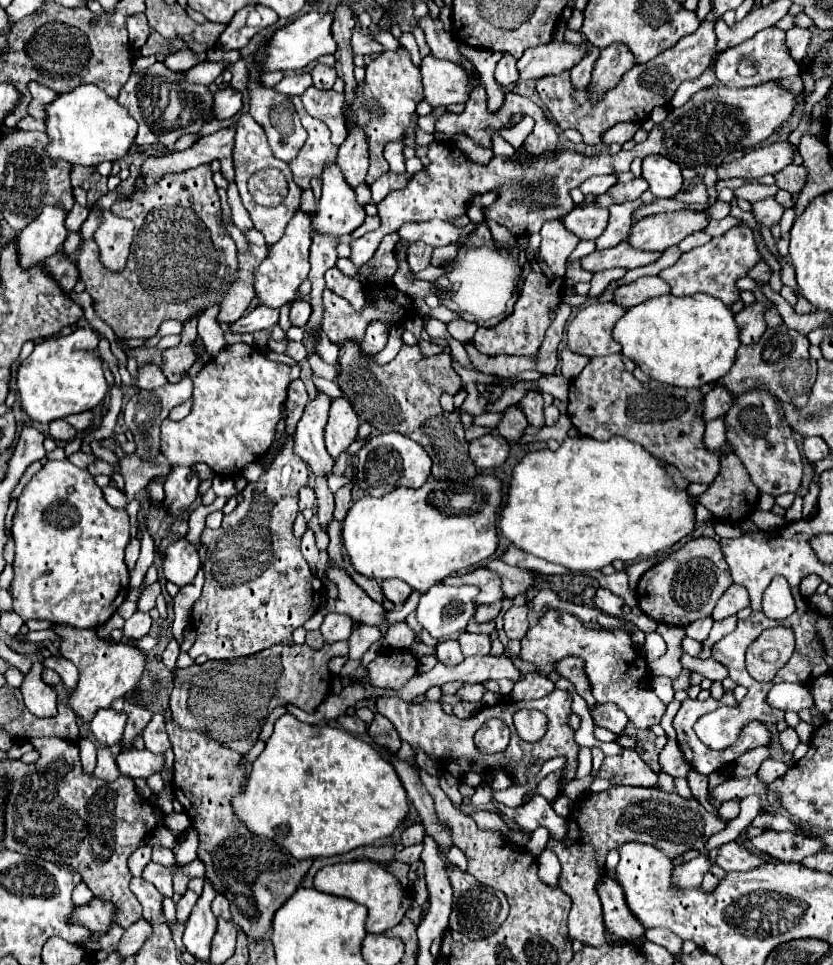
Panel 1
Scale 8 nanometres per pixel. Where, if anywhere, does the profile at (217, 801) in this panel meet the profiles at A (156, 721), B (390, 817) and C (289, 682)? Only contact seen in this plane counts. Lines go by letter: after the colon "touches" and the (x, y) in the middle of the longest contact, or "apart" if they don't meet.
A: touches (167, 735)
B: touches (255, 832)
C: touches (206, 736)

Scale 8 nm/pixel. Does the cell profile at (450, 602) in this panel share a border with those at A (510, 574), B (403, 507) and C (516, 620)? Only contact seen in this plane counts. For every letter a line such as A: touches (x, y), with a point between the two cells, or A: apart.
A: apart
B: touches (432, 587)
C: apart

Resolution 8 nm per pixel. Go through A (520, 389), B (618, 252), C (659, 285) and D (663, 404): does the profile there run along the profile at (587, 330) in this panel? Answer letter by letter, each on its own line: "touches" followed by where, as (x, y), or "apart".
A: apart
B: apart
C: touches (620, 304)
D: touches (605, 355)

